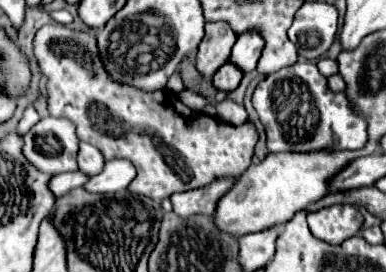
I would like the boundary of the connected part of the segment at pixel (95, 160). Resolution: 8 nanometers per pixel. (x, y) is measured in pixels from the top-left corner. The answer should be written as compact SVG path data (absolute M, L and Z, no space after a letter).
M81 143L79 145L77 161L79 161L79 169L83 173L87 173L89 177L99 173L103 169L103 165L105 165L103 153L99 153L99 149L95 149L95 145L89 145L89 143Z

